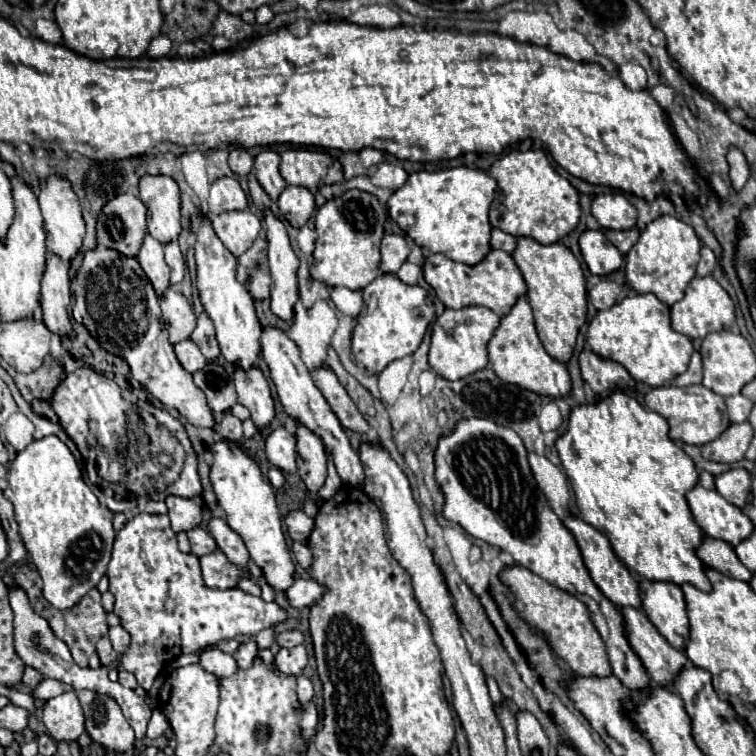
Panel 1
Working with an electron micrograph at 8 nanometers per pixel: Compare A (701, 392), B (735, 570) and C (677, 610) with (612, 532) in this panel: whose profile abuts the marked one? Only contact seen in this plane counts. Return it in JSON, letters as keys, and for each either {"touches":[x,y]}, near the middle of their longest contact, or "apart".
{"A":{"touches":[663,418]},"B":{"touches":[697,553]},"C":{"touches":[661,581]}}

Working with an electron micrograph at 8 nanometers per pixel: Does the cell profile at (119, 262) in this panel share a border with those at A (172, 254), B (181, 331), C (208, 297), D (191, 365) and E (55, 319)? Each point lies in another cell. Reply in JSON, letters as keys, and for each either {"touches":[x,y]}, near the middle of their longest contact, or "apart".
{"A":"apart","B":{"touches":[164,322]},"C":"apart","D":{"touches":[180,362]},"E":{"touches":[70,290]}}

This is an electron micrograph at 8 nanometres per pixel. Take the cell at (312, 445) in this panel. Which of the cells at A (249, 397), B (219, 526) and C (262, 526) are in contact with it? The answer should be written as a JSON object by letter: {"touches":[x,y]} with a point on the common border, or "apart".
{"A":"apart","B":"apart","C":"apart"}

